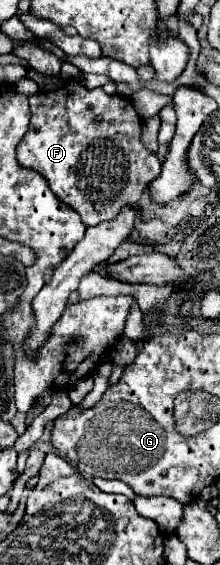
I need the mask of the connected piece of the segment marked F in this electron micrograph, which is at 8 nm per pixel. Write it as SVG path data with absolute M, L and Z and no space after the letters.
M67 81L55 91L29 95L27 99L31 107L31 123L17 147L17 159L23 167L43 173L51 191L65 205L75 209L85 225L109 221L121 207L135 205L143 189L161 173L161 161L157 155L149 153L139 139L141 117L129 97L107 95L103 89L87 89L79 81Z

